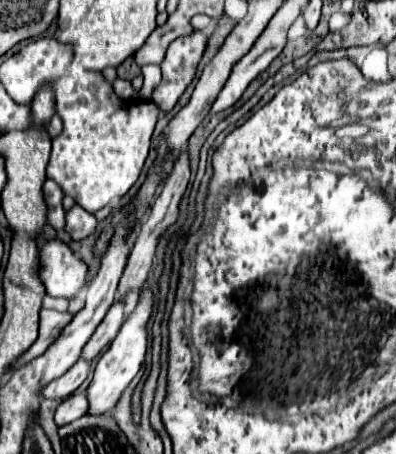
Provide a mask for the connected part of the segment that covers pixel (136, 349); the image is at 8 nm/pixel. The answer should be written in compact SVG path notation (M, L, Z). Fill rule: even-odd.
M143 290L141 298L137 302L135 312L123 324L123 328L119 330L117 338L111 342L109 350L99 358L95 374L93 374L93 380L91 380L89 388L87 388L87 402L89 402L87 414L89 416L101 416L101 414L111 412L115 408L119 396L127 388L127 384L135 378L135 374L143 366L145 352L147 352L147 330L145 330L145 324L151 318L151 308L153 308L153 292L151 290Z

